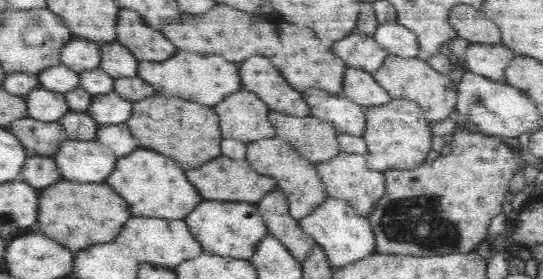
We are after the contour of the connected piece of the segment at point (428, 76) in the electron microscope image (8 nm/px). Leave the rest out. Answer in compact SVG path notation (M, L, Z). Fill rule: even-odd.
M393 53L383 64L372 72L374 79L391 95L392 99L409 99L417 103L424 111L423 116L429 122L447 119L456 110L459 90L447 74L437 72L427 61L417 57L401 58Z

